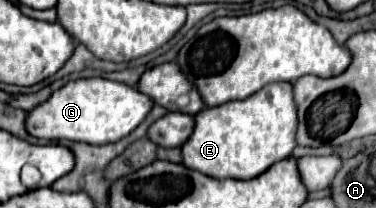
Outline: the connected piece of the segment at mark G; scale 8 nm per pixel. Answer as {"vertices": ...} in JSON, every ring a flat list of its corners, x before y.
{"vertices":[[80,78,52,92,50,98,34,106,26,116,26,132,42,140,72,140,90,144,118,142,130,134,150,112,154,102,128,84,106,78]]}

